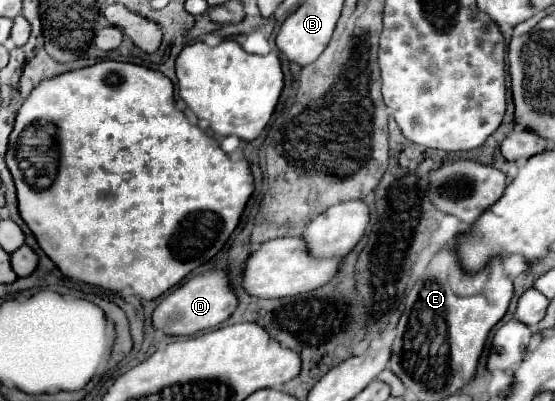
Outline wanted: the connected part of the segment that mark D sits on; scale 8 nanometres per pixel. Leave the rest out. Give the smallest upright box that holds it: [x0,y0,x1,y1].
[153,268,237,334]

